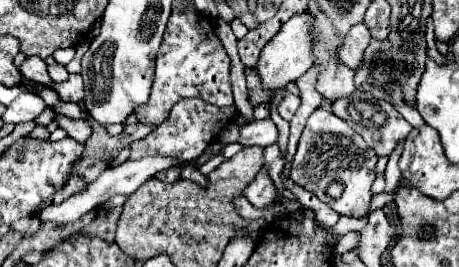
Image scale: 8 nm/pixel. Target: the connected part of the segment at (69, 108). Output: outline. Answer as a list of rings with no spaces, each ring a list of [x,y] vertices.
[[[63,102],[57,106],[49,106],[52,108],[56,114],[62,114],[64,116],[73,119],[84,119],[87,120],[89,114],[82,111],[82,109],[76,103]]]

